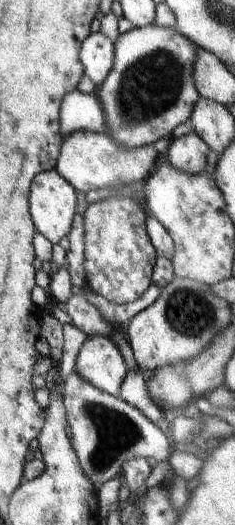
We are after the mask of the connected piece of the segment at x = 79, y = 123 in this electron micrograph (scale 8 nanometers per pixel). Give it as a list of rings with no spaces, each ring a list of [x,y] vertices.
[[[77,88],[67,93],[61,101],[59,127],[64,136],[75,131],[105,134],[107,132],[105,111],[95,93],[81,93]]]

